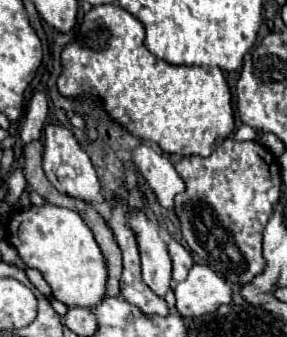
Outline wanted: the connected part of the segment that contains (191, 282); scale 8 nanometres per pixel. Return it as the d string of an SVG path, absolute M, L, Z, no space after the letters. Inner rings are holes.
M192 265L186 281L174 287L176 309L182 317L202 317L232 301L230 283L208 265Z

